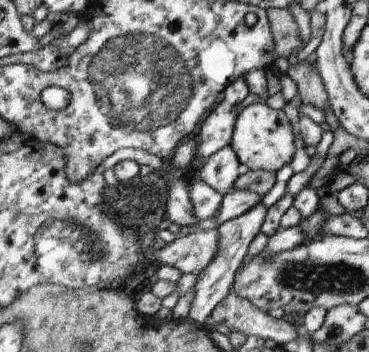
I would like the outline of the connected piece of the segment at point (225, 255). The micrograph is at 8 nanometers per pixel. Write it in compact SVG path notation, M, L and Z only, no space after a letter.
M260 203L253 206L242 216L228 220L228 222L224 222L219 226L216 256L212 258L207 268L204 268L198 275L198 280L194 287L194 301L192 302L192 306L190 306L188 317L185 318L187 322L196 322L200 325L205 325L206 318L226 298L226 295L232 291L236 272L247 256L250 242L261 232L261 226L264 224L266 212L268 212L268 209Z

